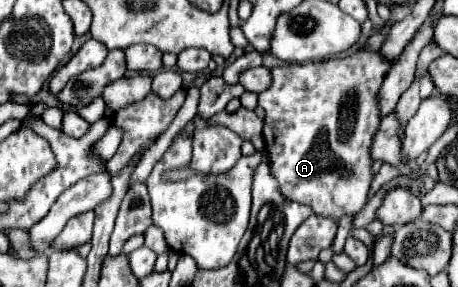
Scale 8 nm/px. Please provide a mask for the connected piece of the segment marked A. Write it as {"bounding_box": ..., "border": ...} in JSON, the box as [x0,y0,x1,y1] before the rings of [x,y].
{"bounding_box":[259,52,391,220],"border":[[[353,52],[341,58],[323,58],[305,64],[271,68],[271,86],[259,94],[259,106],[265,110],[265,150],[271,160],[273,176],[287,200],[307,204],[317,216],[339,220],[345,214],[357,214],[367,204],[371,174],[371,138],[379,128],[377,92],[391,64],[379,52]]]}

